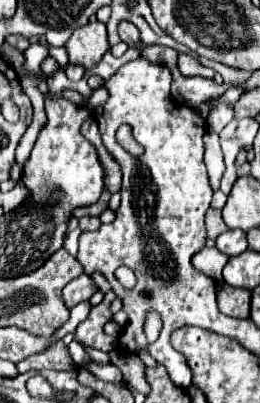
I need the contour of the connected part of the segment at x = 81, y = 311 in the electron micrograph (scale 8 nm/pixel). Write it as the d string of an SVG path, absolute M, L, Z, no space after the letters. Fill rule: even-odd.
M81 302L81 304L77 304L75 308L71 308L71 318L67 320L67 324L63 324L63 326L59 328L59 338L63 338L63 336L69 334L69 332L75 332L77 324L83 322L83 320L89 316L89 310L91 310L89 302Z

